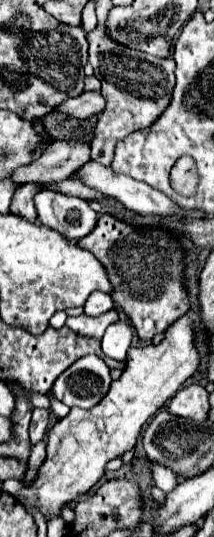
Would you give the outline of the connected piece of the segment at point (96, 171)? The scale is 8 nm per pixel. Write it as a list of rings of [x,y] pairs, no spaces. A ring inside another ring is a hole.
[[[87,161],[83,167],[79,167],[73,175],[69,175],[71,181],[79,181],[107,197],[113,197],[121,201],[127,209],[139,211],[139,213],[155,213],[155,215],[171,215],[177,211],[177,205],[167,199],[161,191],[155,191],[153,187],[147,187],[141,181],[135,181],[127,175],[111,171],[111,167],[105,167],[95,161]]]

